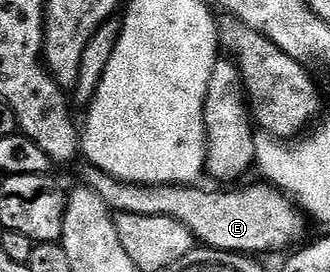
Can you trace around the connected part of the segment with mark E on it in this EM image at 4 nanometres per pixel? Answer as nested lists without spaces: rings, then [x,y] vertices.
[[[86,164],[84,168],[80,179],[83,185],[95,195],[101,196],[103,203],[108,205],[114,214],[170,217],[183,223],[183,227],[191,231],[194,242],[200,243],[206,249],[242,255],[261,255],[257,253],[277,253],[280,249],[289,251],[306,240],[306,214],[302,213],[281,190],[267,183],[249,185],[238,193],[204,193],[203,190],[197,189],[201,187],[131,185],[126,181],[115,180],[93,165]]]

